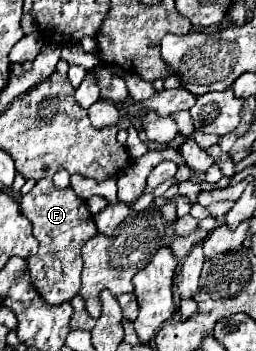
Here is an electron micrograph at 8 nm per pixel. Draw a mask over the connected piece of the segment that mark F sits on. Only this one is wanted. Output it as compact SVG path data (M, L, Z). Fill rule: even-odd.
M42 179L34 185L34 189L28 195L20 197L18 205L22 215L26 215L26 219L32 223L34 237L40 243L38 253L28 257L32 285L48 305L60 305L64 301L70 301L80 289L80 249L88 239L96 235L94 219L86 207L86 201L76 197L76 193L70 187L54 189L52 179Z

